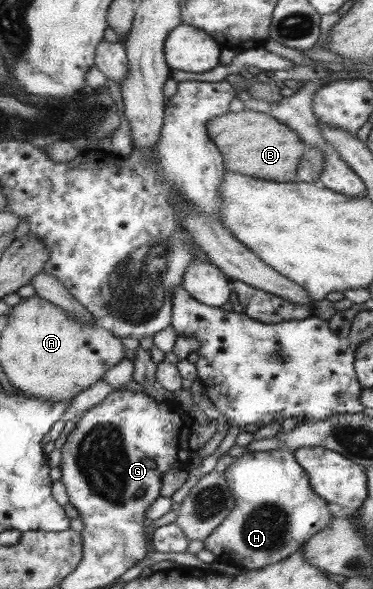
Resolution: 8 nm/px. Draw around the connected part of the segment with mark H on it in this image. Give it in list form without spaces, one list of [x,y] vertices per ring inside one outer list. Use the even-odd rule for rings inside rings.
[[[283,447],[268,451],[246,450],[234,458],[223,474],[233,497],[233,510],[203,541],[204,549],[212,553],[218,562],[231,563],[244,571],[265,568],[297,552],[311,536],[327,528],[331,522],[333,516],[327,509],[328,504],[311,490],[307,474],[295,461],[293,452]]]

